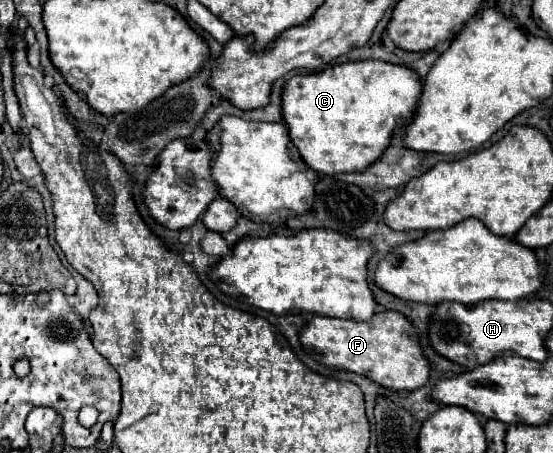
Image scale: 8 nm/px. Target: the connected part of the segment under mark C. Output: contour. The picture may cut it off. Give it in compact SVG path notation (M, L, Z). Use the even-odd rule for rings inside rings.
M377 59L351 61L335 67L327 67L319 73L311 75L295 75L283 89L283 119L289 127L291 141L301 151L303 161L323 173L353 173L363 171L371 159L379 159L383 155L383 147L391 143L391 135L395 129L409 125L417 115L419 107L419 91L423 91L421 77L417 71L405 65L393 65Z

